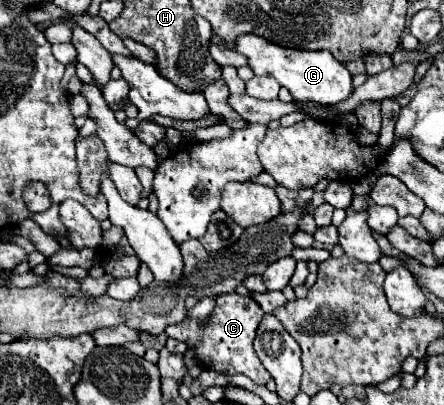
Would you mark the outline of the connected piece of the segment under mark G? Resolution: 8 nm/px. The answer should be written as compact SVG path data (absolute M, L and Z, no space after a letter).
M244 34L236 38L234 50L248 58L248 66L254 76L272 76L280 86L288 88L294 100L298 102L316 102L322 106L334 106L346 100L352 94L352 76L344 64L340 64L328 50L310 52L310 50L294 50L272 44L256 34Z

